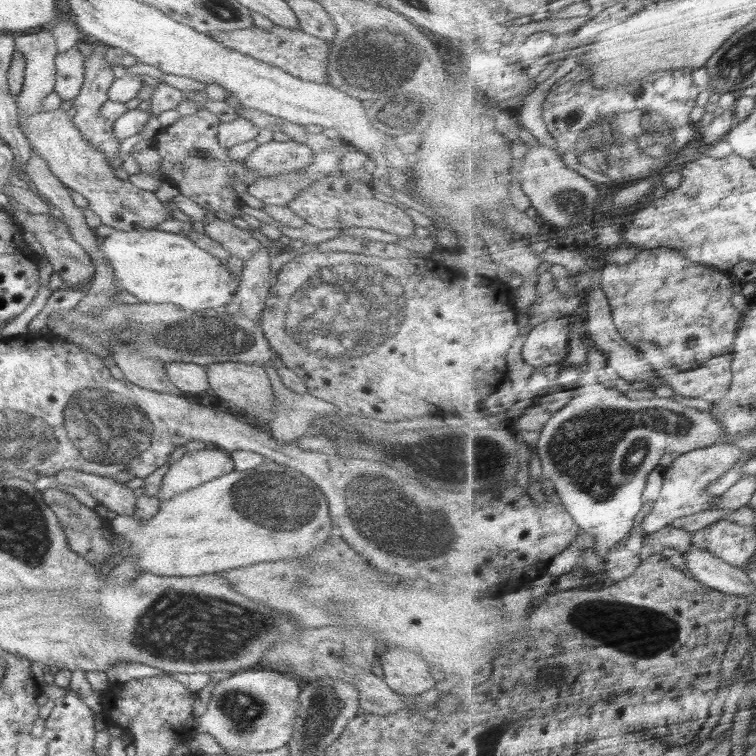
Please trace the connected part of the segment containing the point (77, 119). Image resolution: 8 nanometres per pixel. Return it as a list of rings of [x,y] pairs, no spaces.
[[[90,40],[90,44],[93,50],[91,50],[89,56],[85,56],[85,77],[78,96],[73,100],[76,113],[71,119],[74,126],[80,131],[80,134],[82,134],[86,140],[89,140],[90,144],[93,144],[103,152],[102,156],[105,157],[105,161],[107,160],[111,168],[119,168],[122,167],[124,157],[124,155],[121,156],[118,151],[121,142],[114,136],[113,122],[105,119],[100,114],[101,106],[108,100],[107,92],[109,86],[115,79],[111,64],[106,62],[104,56],[108,46],[94,40]]]

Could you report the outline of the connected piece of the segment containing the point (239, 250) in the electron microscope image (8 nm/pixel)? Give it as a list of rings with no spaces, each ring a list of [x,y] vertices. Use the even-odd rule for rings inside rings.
[[[218,217],[204,226],[204,233],[222,245],[231,256],[236,256],[243,262],[248,262],[261,247],[260,242],[250,234],[250,230],[236,228],[231,222],[224,222]]]

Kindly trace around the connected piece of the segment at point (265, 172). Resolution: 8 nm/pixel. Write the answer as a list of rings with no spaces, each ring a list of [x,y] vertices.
[[[272,140],[258,145],[242,162],[254,176],[272,177],[303,170],[312,160],[313,152],[308,145]]]

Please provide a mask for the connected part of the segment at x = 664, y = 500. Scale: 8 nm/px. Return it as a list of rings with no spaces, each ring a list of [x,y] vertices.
[[[720,442],[717,445],[699,448],[674,458],[668,465],[669,469],[664,473],[662,496],[655,502],[653,509],[643,520],[642,527],[646,534],[654,534],[662,528],[672,527],[672,522],[676,518],[712,509],[713,500],[716,499],[716,496],[707,494],[707,488],[712,482],[722,478],[728,470],[732,470],[740,462],[744,452],[746,450],[743,450],[737,444]]]

